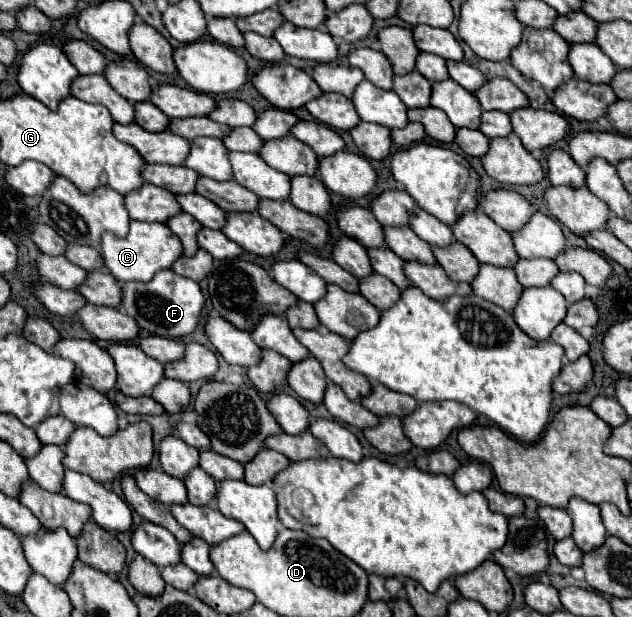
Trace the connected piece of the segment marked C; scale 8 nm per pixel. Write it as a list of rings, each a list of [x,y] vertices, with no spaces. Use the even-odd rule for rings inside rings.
[[[131,221],[127,237],[117,237],[109,231],[101,235],[101,255],[105,261],[105,267],[115,279],[121,281],[149,281],[159,269],[169,269],[171,263],[181,257],[181,243],[173,233],[169,233],[169,227],[165,223],[143,223],[143,221]]]

